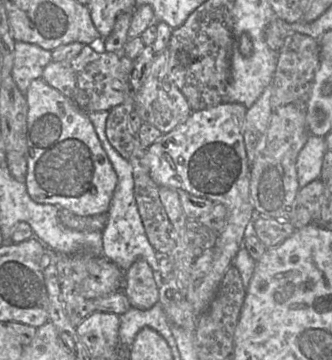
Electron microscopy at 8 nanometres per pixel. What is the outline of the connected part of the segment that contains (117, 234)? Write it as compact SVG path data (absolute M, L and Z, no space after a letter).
M109 141L101 143L118 178L113 198L107 211L107 223L101 232L103 242L102 255L114 262L122 271L126 271L139 259L145 260L154 271L158 271L157 252L148 241L134 197L133 166L110 145Z

